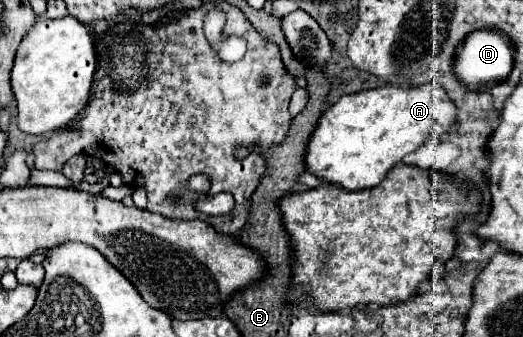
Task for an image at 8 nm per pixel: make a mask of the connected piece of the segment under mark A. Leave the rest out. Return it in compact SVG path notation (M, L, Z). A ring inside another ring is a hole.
M424 83L418 87L384 85L344 95L324 111L310 137L306 153L308 171L332 185L342 185L348 191L370 189L380 185L386 173L402 163L406 155L420 149L428 137L446 139L456 117L458 107L436 83Z

